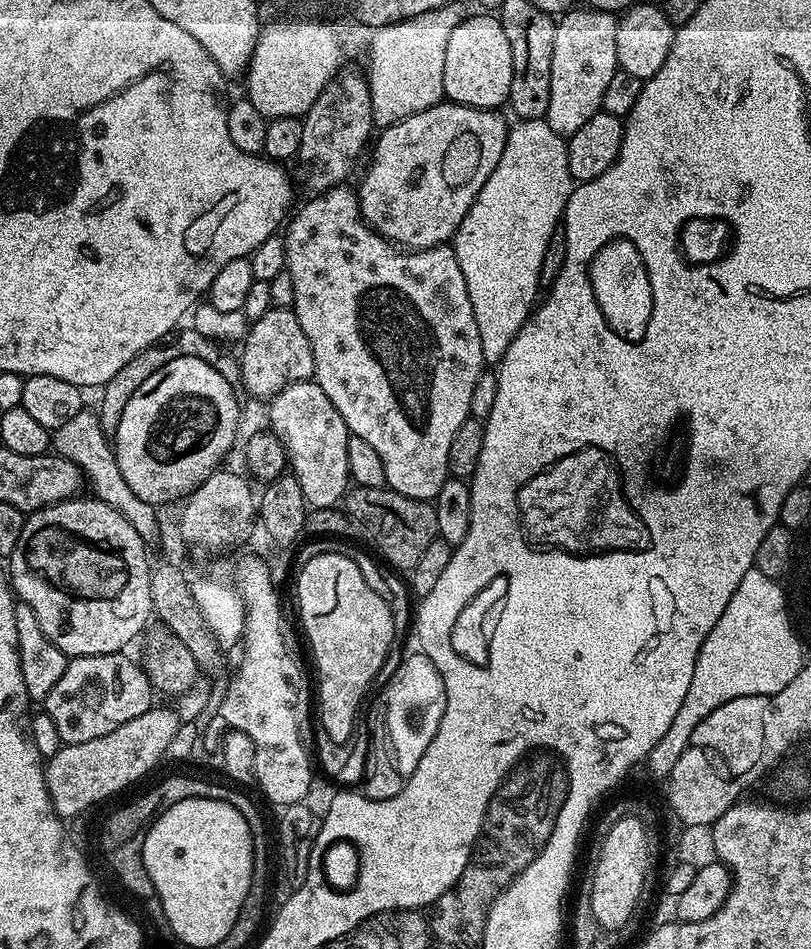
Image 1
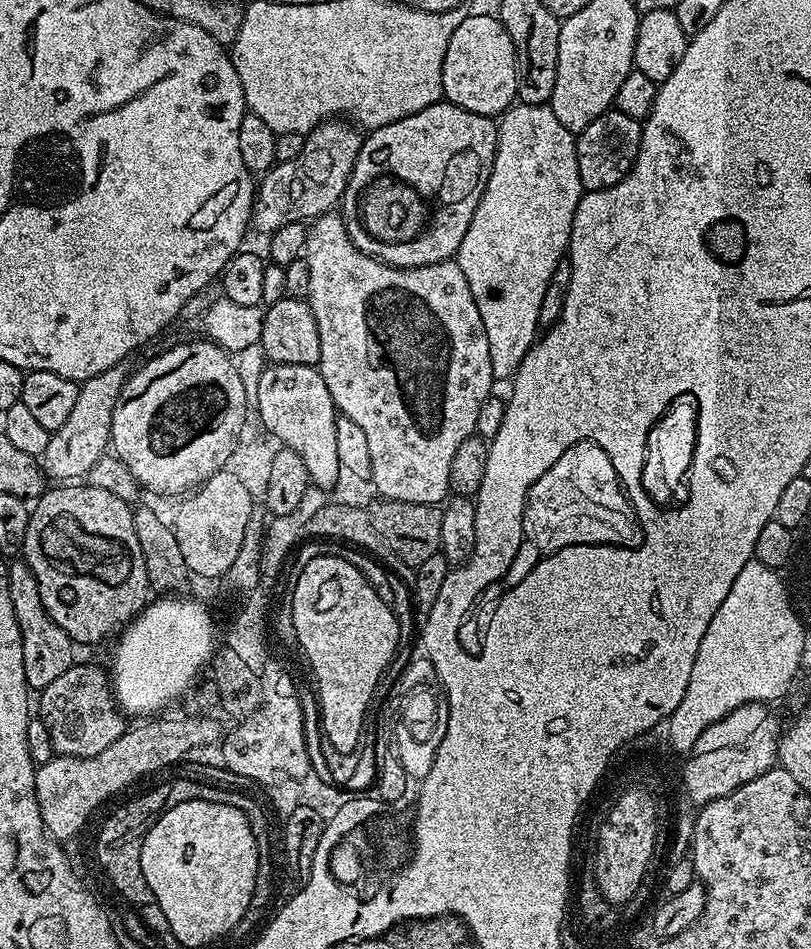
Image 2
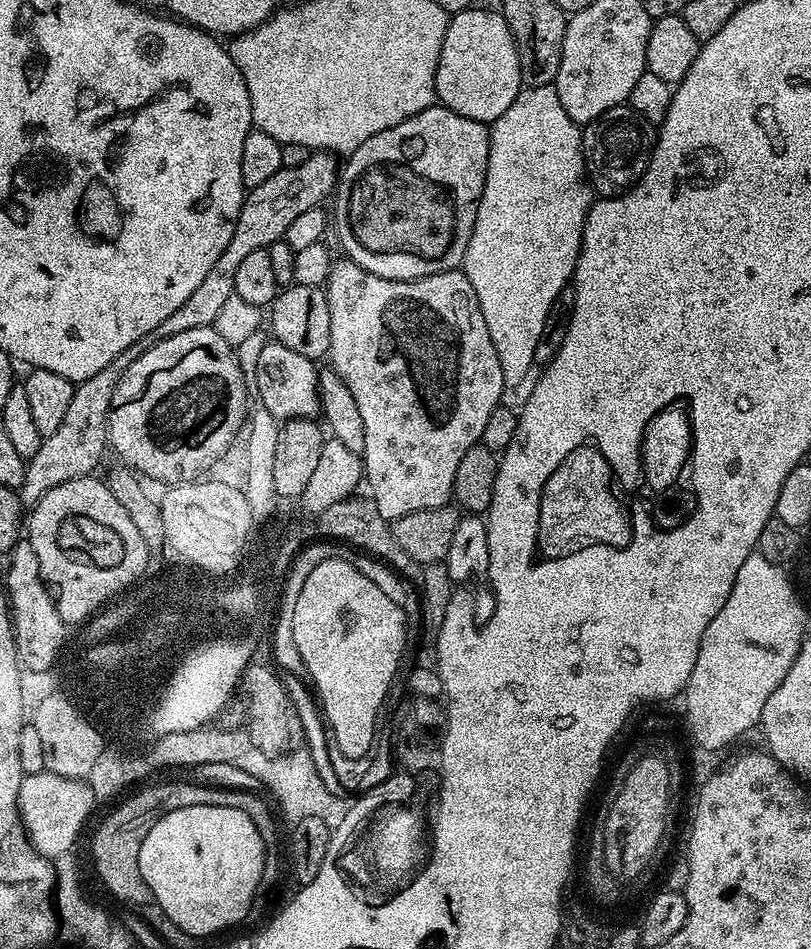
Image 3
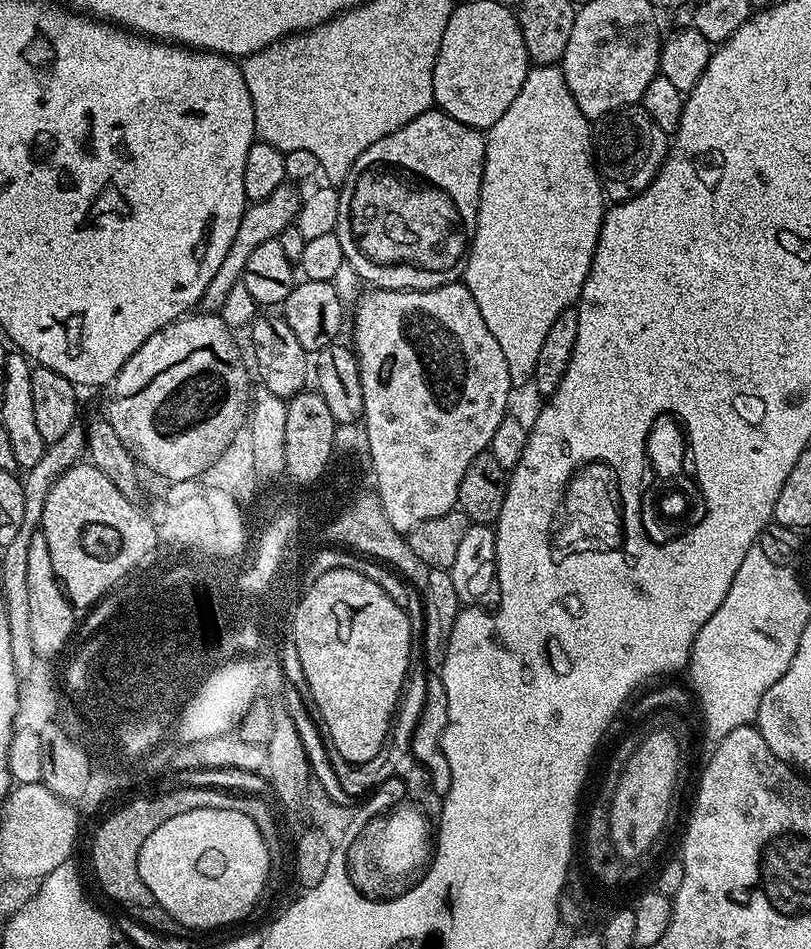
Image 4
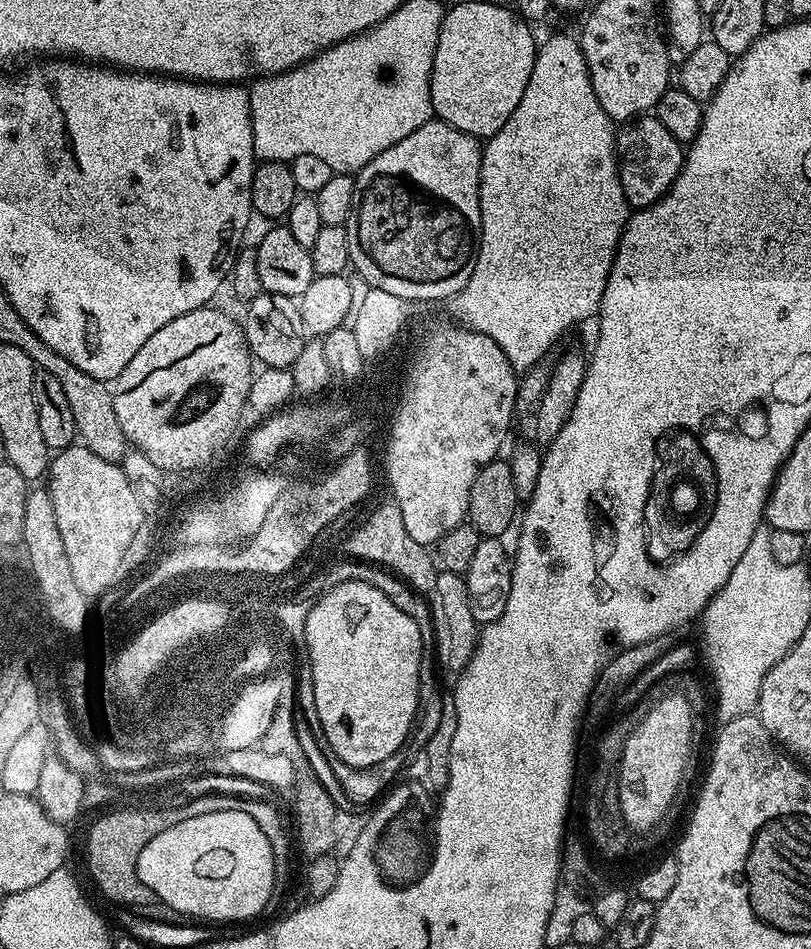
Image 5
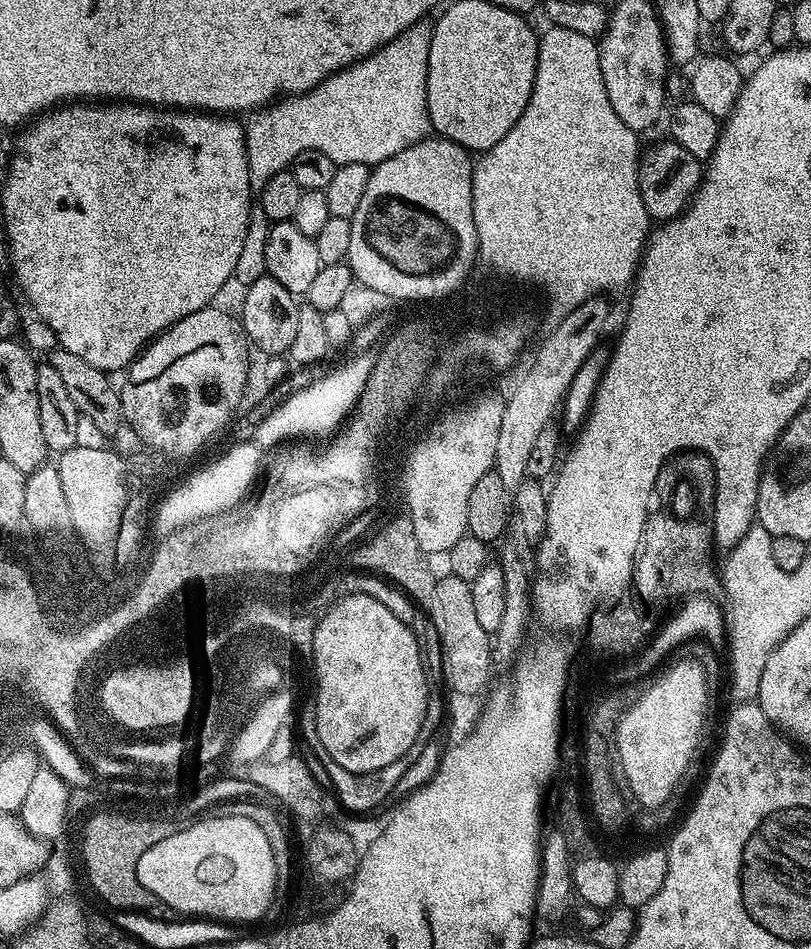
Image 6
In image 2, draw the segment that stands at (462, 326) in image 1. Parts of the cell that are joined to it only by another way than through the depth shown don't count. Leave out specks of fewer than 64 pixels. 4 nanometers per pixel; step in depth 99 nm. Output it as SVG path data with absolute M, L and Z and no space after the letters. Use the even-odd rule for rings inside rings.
M336 210L326 212L308 224L308 237L302 259L308 263L310 270L310 286L306 299L314 314L314 322L318 322L318 367L326 382L326 390L330 390L330 398L334 398L337 413L350 418L350 422L357 424L366 434L366 442L370 445L371 487L376 487L380 491L379 495L386 500L443 505L450 496L450 461L454 459L458 446L462 446L466 438L474 435L478 410L482 402L486 402L486 398L494 392L494 377L490 370L490 342L486 339L486 326L482 326L482 314L478 314L474 294L470 294L470 282L466 282L466 274L462 274L455 259L417 268L395 268L393 264L383 264L375 256L367 256L362 250L358 250L358 246L354 246L344 225L344 217Z

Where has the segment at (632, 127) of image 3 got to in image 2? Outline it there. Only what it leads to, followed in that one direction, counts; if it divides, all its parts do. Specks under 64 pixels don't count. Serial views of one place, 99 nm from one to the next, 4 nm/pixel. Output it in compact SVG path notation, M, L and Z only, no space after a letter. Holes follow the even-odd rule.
M615 110L603 112L586 130L576 136L576 157L578 158L578 174L582 178L585 192L606 190L622 178L634 166L640 149L641 121L630 118L630 114L622 114Z

